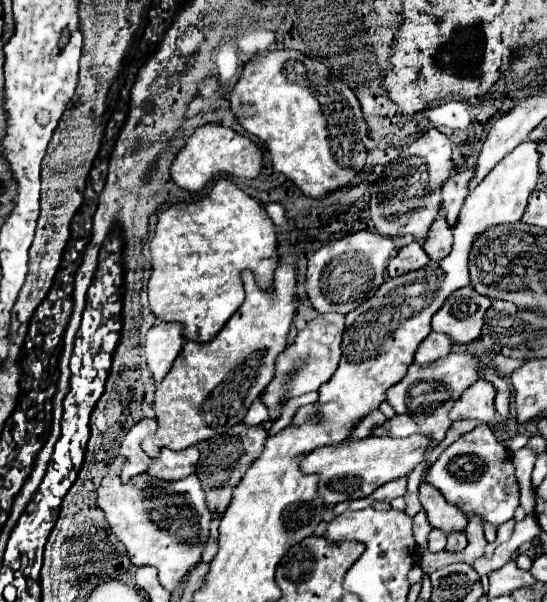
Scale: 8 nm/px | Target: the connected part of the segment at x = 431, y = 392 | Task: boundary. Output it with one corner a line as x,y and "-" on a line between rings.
449,353
447,357
433,361
429,365
413,363
405,379
387,391
387,403
397,413
411,413
411,417
415,417
415,423
419,425
419,433
431,435
433,441
439,443
441,439
445,439
445,433
451,425
449,411
453,403
463,395
465,389
469,389
475,381
481,379
481,367
481,357
473,353

